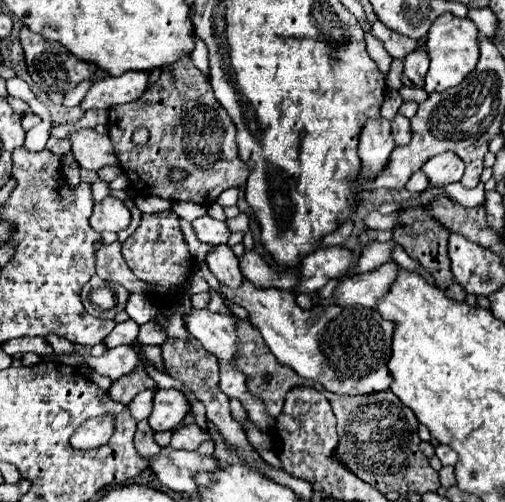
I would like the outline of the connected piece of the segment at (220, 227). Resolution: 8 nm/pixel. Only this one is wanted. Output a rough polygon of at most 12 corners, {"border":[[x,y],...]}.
{"border":[[209,215],[197,217],[193,229],[203,243],[229,241],[229,227]]}

